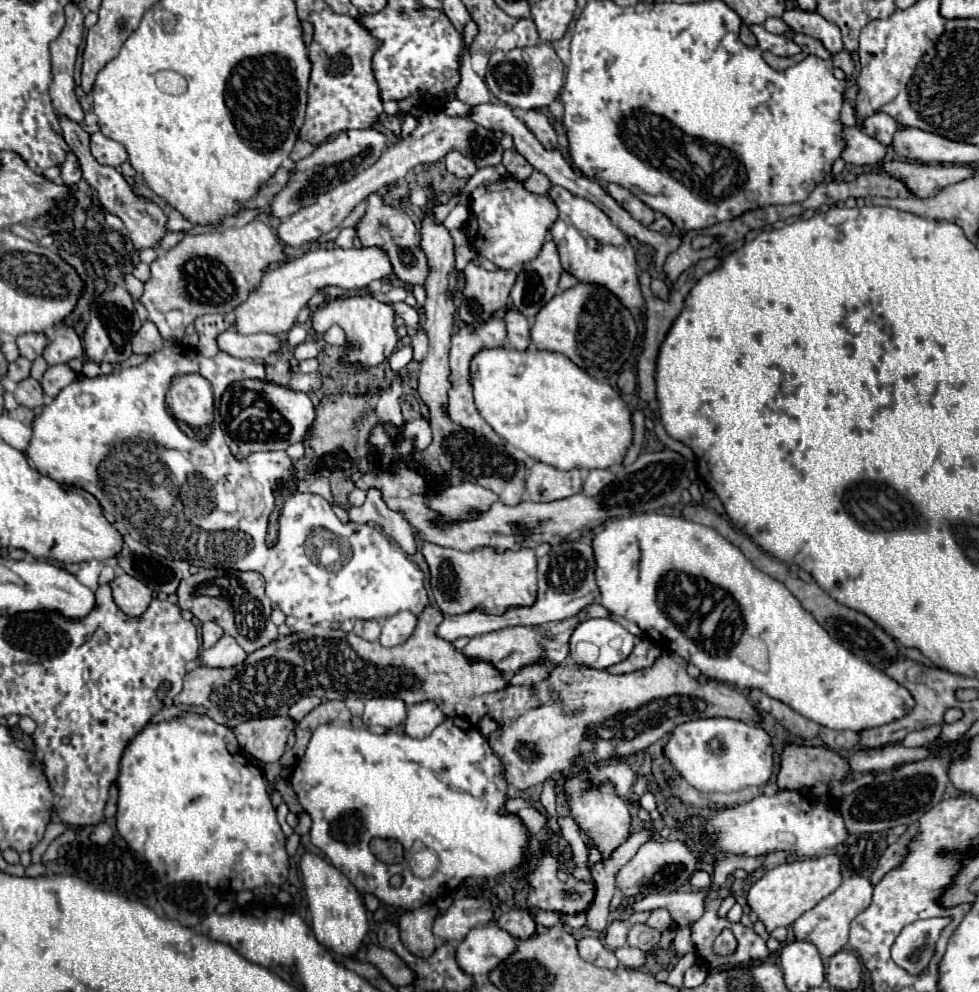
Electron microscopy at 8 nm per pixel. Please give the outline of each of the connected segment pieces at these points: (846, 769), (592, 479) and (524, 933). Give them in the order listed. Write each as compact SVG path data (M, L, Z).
M785 743L777 773L779 789L801 789L815 783L841 783L851 775L849 761L827 747Z
M593 469L585 477L583 493L585 495L597 495L603 487L607 487L607 483L611 483L611 479L615 479L615 475L609 469Z
M511 909L497 919L497 925L515 939L529 939L535 933L535 919L525 909Z

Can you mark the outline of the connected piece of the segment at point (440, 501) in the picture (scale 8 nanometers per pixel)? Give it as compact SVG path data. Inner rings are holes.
M461 483L445 487L431 497L431 509L441 515L443 521L451 519L469 519L475 517L479 511L491 507L497 501L493 491L479 487L475 483Z

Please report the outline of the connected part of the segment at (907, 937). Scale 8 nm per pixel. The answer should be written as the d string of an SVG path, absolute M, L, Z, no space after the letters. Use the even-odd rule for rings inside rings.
M931 917L931 919L923 919L923 921L915 921L911 925L907 925L895 939L893 947L891 947L891 959L899 965L899 967L911 967L911 973L923 973L923 969L929 965L929 957L933 953L933 947L939 939L939 933L943 927L947 927L951 923L951 917ZM927 943L927 951L923 951L923 955L919 957L919 963L913 963L911 951L925 945Z

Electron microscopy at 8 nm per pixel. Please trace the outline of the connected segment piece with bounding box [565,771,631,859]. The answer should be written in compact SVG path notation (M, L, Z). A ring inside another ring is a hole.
M579 771L579 775L571 777L565 783L565 791L569 793L569 805L571 805L571 815L575 819L575 823L581 827L583 833L587 833L589 841L593 845L597 845L603 851L603 859L609 857L609 853L619 847L621 843L627 841L629 837L629 809L623 803L621 797L615 795L611 785L601 785L601 787L591 787L589 777L585 771Z

